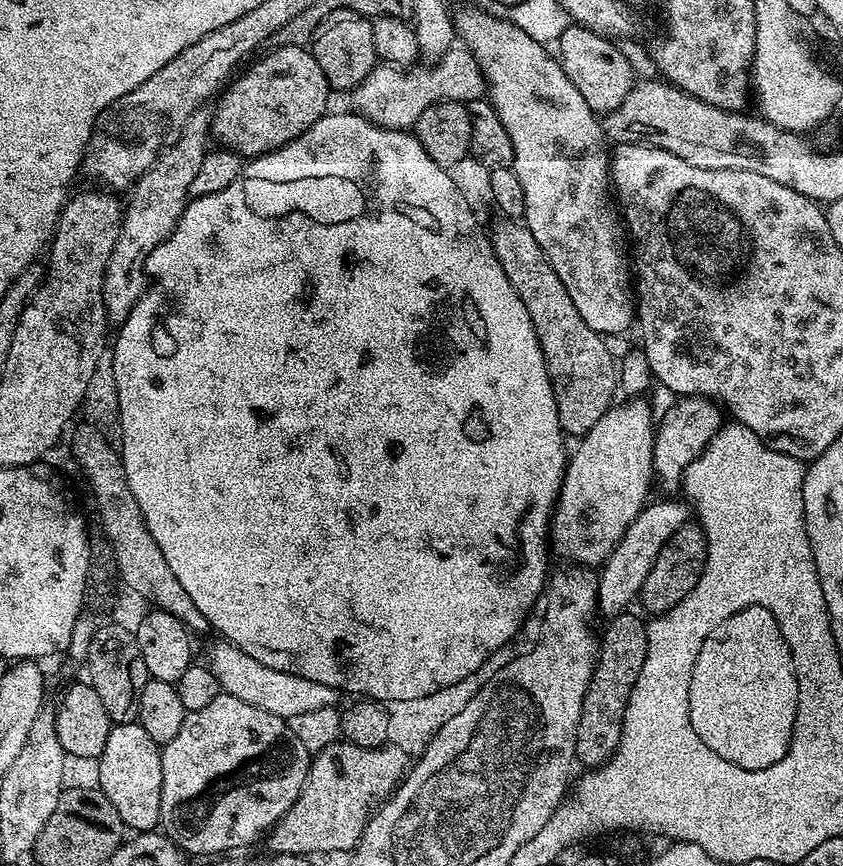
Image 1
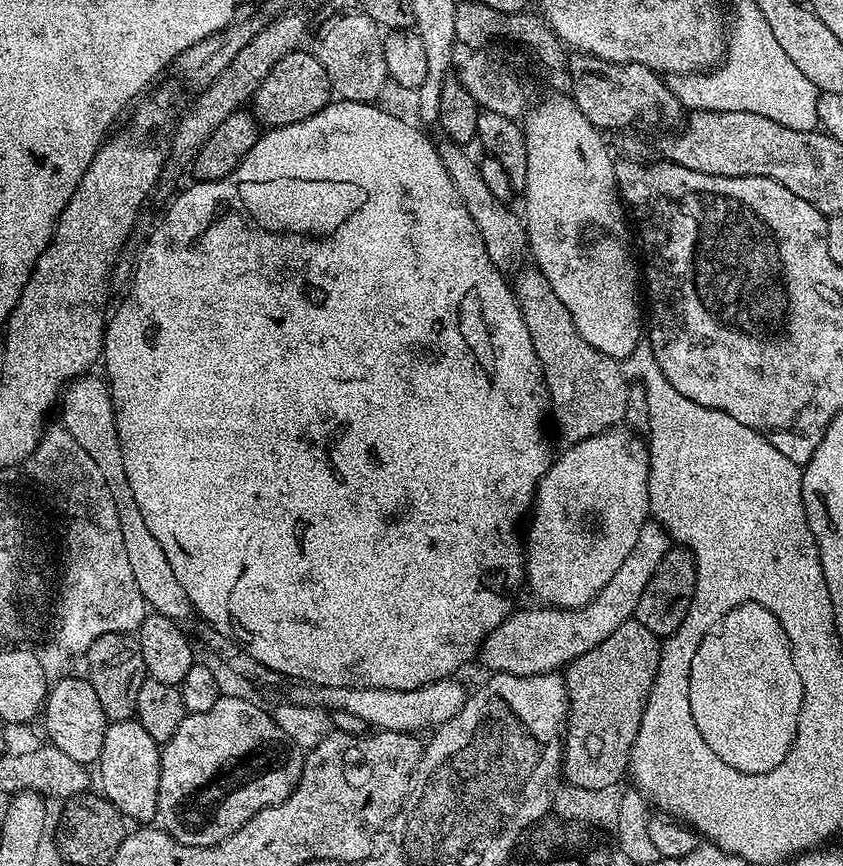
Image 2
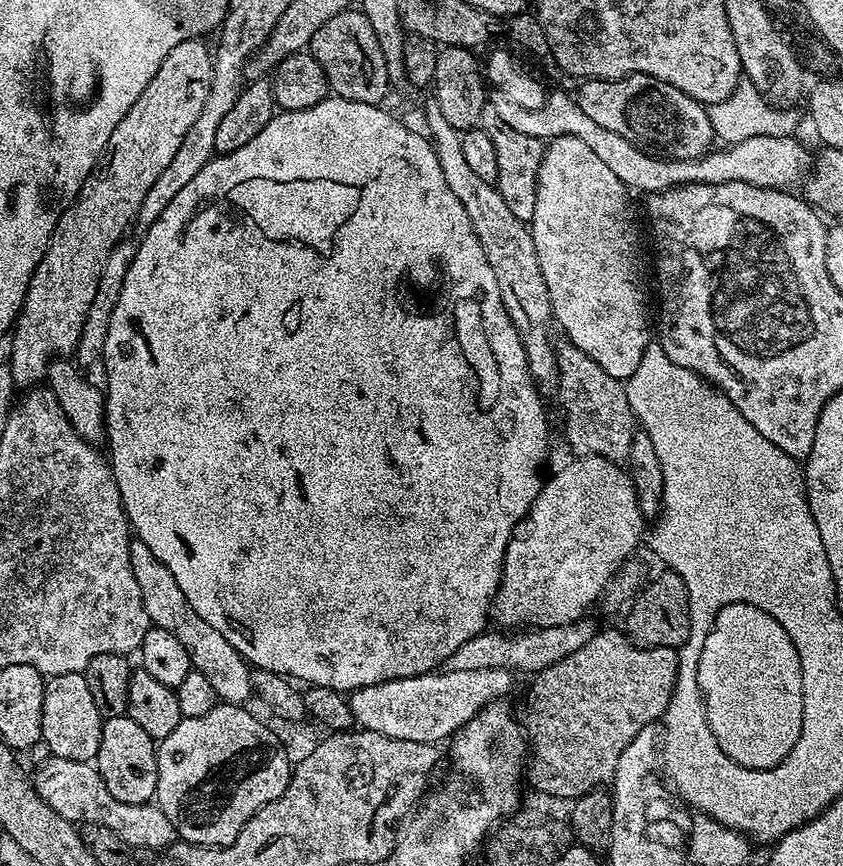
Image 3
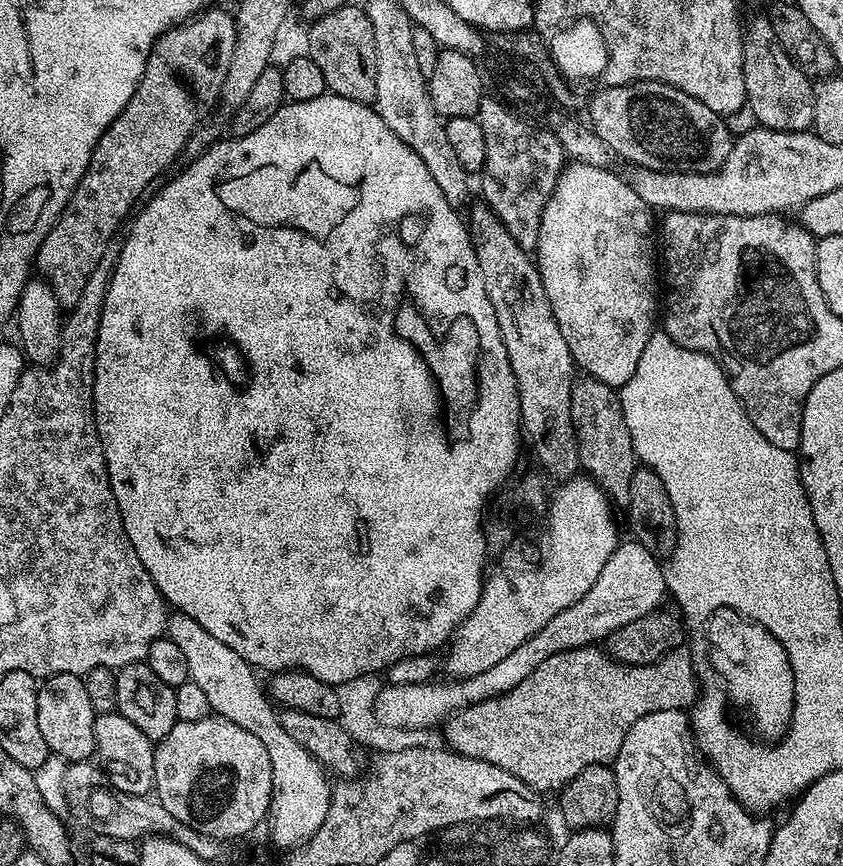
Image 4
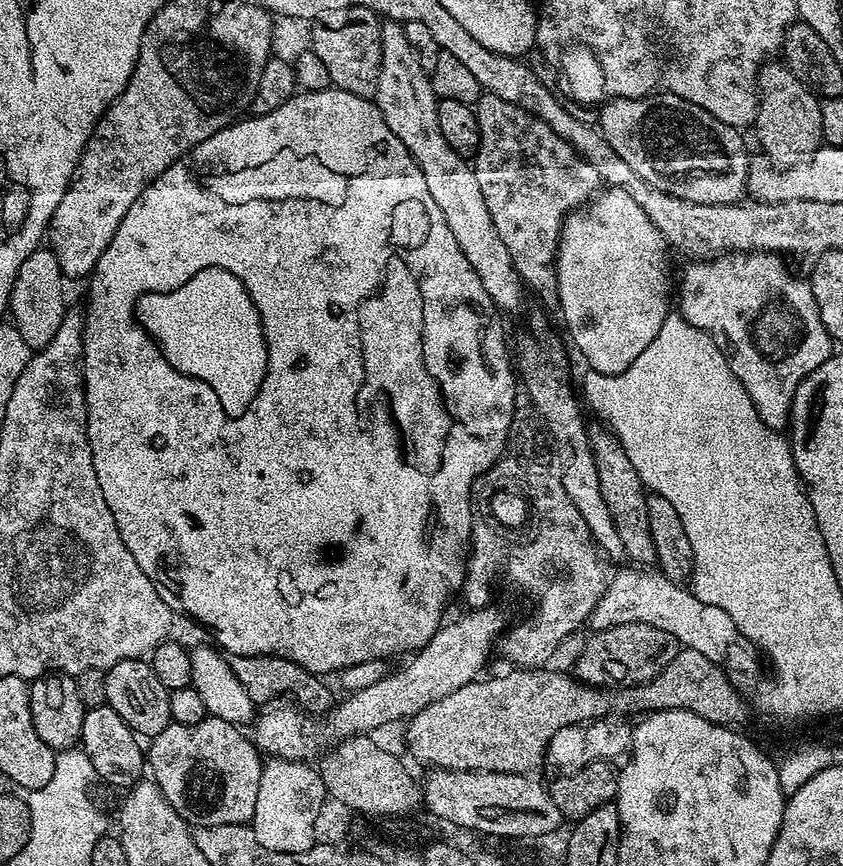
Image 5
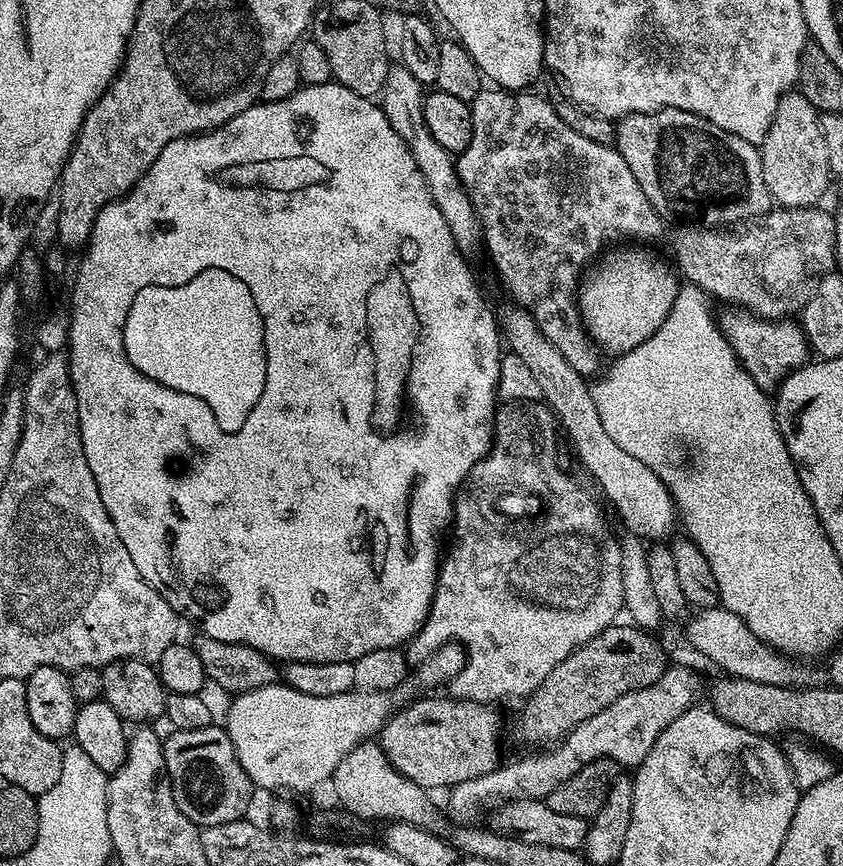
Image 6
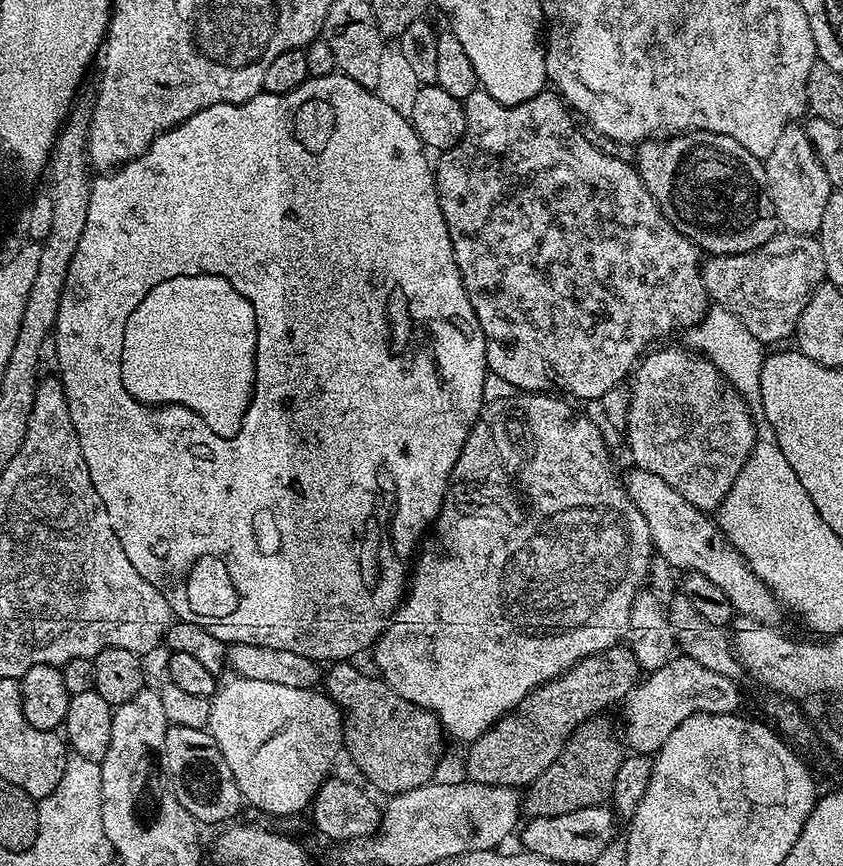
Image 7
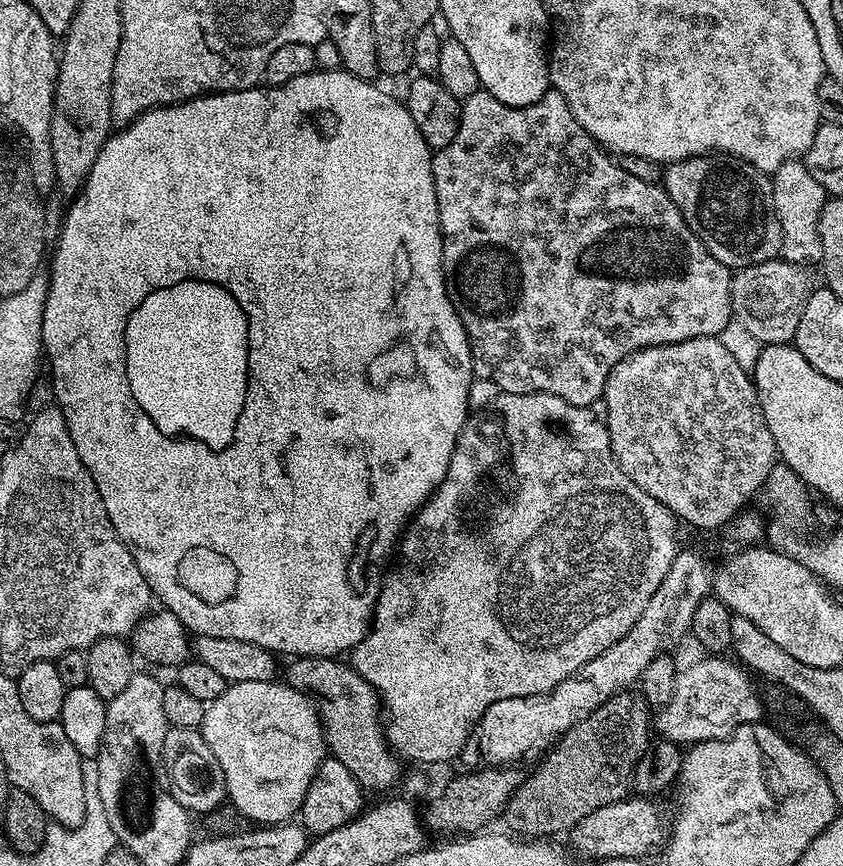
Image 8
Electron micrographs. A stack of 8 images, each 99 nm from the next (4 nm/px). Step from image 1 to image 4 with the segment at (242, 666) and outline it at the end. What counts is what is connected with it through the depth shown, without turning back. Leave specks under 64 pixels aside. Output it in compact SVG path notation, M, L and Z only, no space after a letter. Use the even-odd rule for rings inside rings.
M635 538L625 539L616 545L614 554L602 566L602 574L598 574L598 582L574 602L574 606L566 606L562 614L554 614L538 634L534 634L525 644L518 646L511 654L506 654L498 666L490 666L490 670L482 670L482 674L474 674L465 680L449 679L449 684L396 685L389 683L376 694L373 710L381 729L390 727L422 728L443 725L448 717L461 712L469 704L477 704L495 696L501 696L506 690L512 690L523 682L528 675L534 674L546 658L559 652L569 652L575 648L590 648L607 641L614 630L622 630L622 626L630 626L638 618L657 611L664 603L664 569L661 561L646 546L642 546Z

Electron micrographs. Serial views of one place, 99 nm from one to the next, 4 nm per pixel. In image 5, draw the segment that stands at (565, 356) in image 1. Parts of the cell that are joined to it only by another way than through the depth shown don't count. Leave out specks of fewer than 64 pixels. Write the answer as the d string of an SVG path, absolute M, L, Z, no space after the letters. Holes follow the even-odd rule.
M593 427L589 431L588 441L598 470L598 482L602 486L602 498L606 498L606 506L610 509L611 517L614 518L614 526L618 526L625 557L636 566L655 565L654 538L650 535L650 522L646 515L649 493L640 480L638 470L634 470L630 458L626 458L626 450L620 445L618 437L607 427L599 427Z

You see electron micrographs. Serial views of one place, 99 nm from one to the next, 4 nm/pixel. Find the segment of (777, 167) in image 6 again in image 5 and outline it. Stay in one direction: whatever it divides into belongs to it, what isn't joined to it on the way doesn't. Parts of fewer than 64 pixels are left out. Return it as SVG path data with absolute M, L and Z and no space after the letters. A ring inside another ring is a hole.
M761 63L760 75L756 78L760 105L756 111L754 131L764 147L763 155L773 165L789 168L807 160L817 148L821 147L822 134L821 101L812 91L788 69L787 64Z

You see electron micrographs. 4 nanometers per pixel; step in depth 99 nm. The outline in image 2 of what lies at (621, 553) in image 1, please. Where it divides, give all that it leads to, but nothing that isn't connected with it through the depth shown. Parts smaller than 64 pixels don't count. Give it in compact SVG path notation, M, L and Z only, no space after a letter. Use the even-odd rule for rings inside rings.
M653 520L645 521L642 530L639 531L637 541L634 542L634 549L630 550L629 554L626 554L626 559L618 568L617 573L614 574L613 578L610 578L609 582L606 582L606 586L598 592L598 594L587 604L587 606L576 609L557 609L551 606L535 606L536 608L526 608L524 610L520 610L520 608L515 609L511 615L507 616L507 618L505 618L502 623L500 623L499 626L483 640L478 653L479 663L482 662L488 668L487 671L490 671L491 673L500 672L518 674L519 676L533 676L536 673L552 672L563 669L564 667L567 667L568 664L581 657L582 654L586 654L589 653L590 650L594 650L595 646L598 646L599 642L604 642L606 638L618 630L618 626L622 626L624 622L631 619L635 615L638 601L642 598L643 591L646 590L646 583L650 582L650 578L653 577L654 571L658 568L658 563L662 562L662 558L665 557L667 543L670 539L671 537L668 535L668 532L665 531L660 524Z

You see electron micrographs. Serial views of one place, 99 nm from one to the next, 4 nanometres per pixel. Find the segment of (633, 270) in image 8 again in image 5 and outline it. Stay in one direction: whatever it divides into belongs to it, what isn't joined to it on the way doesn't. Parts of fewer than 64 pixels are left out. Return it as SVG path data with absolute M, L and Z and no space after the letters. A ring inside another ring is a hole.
M484 94L474 107L480 141L470 163L474 178L478 178L482 198L486 198L486 210L490 210L490 218L494 218L494 230L498 230L498 238L502 238L516 273L523 281L523 287L529 293L536 292L537 298L546 307L555 309L558 298L556 248L560 244L560 231L570 213L577 211L597 195L602 184L598 171L572 148L570 142L564 141L545 121L519 104Z

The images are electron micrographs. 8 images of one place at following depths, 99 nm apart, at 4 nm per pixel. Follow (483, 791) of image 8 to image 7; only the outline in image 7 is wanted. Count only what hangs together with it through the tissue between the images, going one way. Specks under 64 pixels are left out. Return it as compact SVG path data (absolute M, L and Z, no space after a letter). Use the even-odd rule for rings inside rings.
M627 646L608 648L605 652L582 658L573 668L567 668L561 676L555 676L553 680L547 680L545 684L535 688L515 711L497 720L477 740L467 745L467 779L477 780L479 784L497 784L517 790L532 784L554 763L558 754L562 754L566 742L572 737L577 726L585 724L593 716L601 715L605 711L603 708L616 703L619 705L632 693L641 676L642 669L638 666L632 649Z

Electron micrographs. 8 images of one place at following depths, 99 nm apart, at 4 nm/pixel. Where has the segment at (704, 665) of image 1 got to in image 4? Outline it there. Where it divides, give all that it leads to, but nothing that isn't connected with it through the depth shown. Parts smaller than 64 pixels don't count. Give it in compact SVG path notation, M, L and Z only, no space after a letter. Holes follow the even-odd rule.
M721 608L720 622L706 628L709 660L720 677L729 701L746 708L755 728L768 740L776 740L787 732L792 722L794 674L789 655L777 638L762 625L749 620L739 609Z

